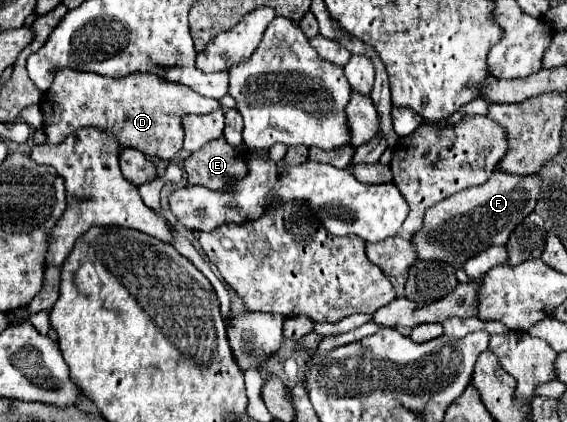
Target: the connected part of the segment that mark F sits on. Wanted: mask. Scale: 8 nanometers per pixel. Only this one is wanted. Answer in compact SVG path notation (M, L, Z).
M495 171L487 183L455 193L453 197L437 203L425 213L423 231L415 233L411 241L417 247L419 259L437 259L461 267L467 259L481 253L491 245L505 245L511 231L521 223L537 205L541 191L539 175L507 175Z

